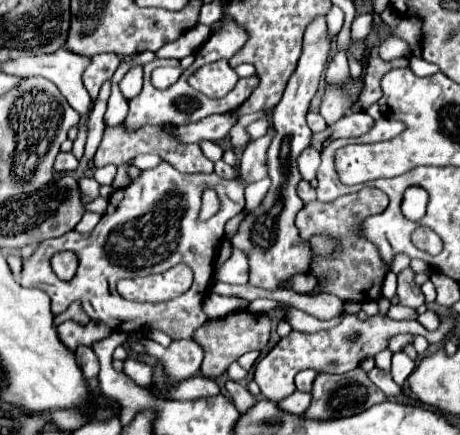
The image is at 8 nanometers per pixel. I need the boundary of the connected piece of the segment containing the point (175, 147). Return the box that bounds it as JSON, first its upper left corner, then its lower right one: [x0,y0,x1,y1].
[93,126,213,174]

